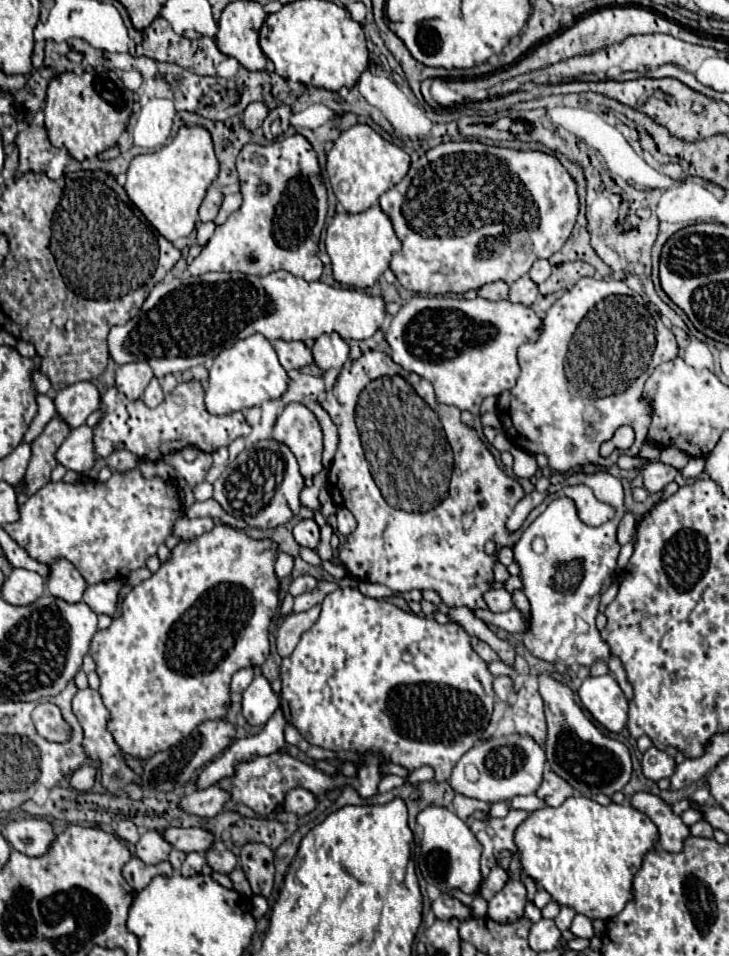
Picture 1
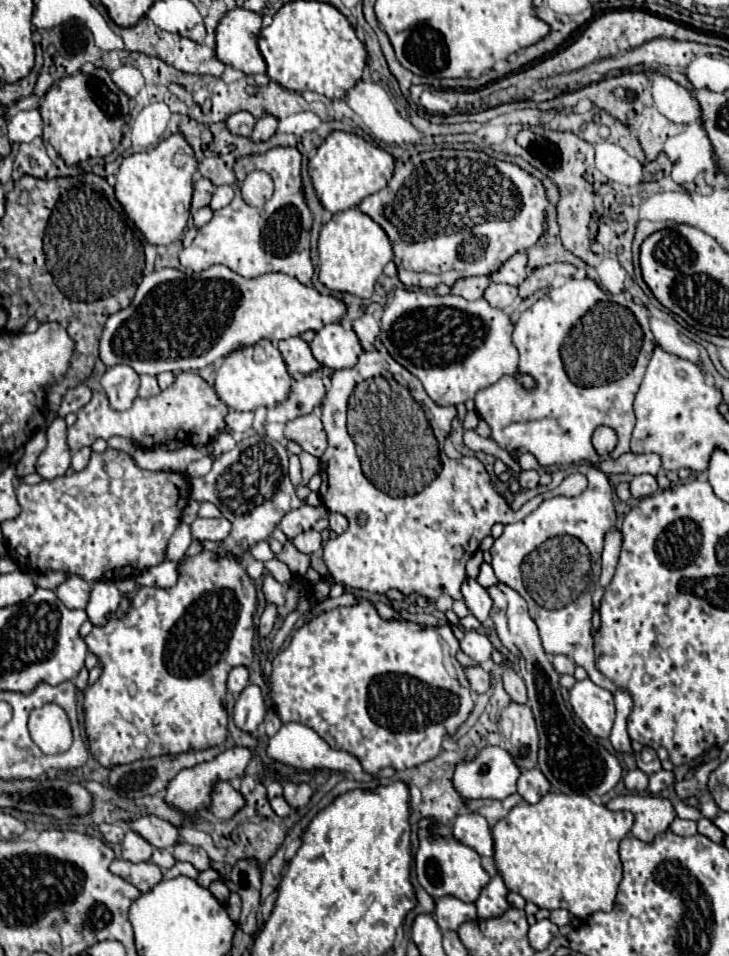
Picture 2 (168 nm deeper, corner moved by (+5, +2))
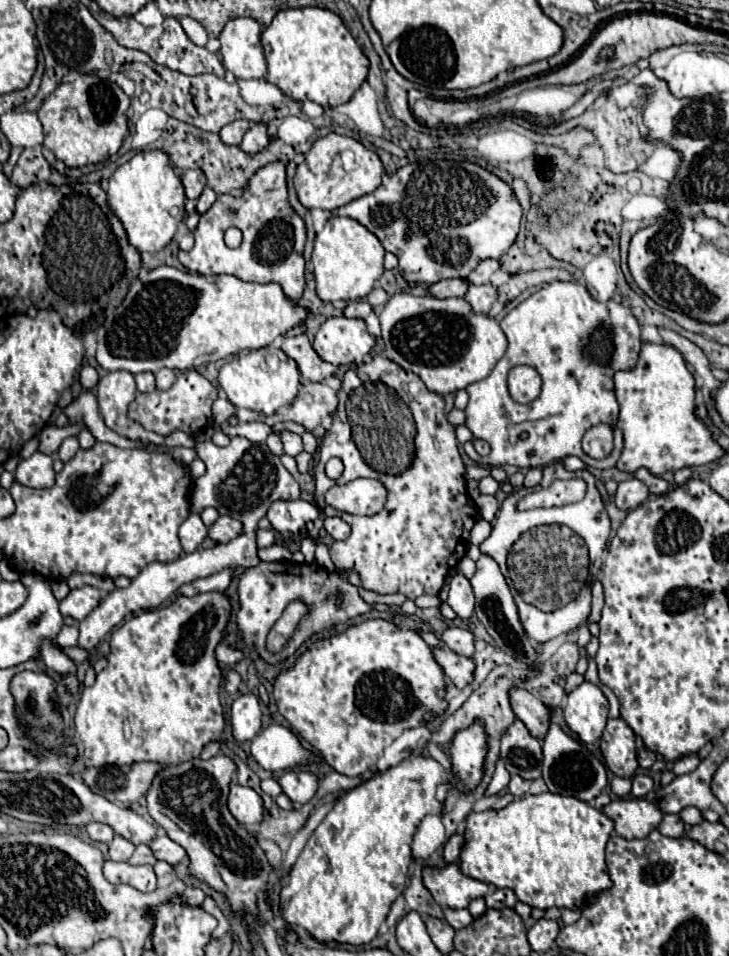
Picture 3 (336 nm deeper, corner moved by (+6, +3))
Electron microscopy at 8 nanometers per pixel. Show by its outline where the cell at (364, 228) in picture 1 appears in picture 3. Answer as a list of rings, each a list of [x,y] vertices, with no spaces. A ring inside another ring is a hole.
[[[345,216],[329,218],[325,228],[315,238],[315,250],[311,258],[315,266],[313,274],[317,282],[317,296],[325,302],[337,302],[337,300],[349,302],[365,298],[385,270],[383,256],[385,256],[383,244],[363,224]]]

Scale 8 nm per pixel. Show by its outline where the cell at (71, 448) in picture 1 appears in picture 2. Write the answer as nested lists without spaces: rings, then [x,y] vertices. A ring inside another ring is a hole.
[[[54,417],[46,427],[48,445],[40,453],[36,461],[36,473],[44,481],[52,481],[54,477],[62,477],[70,467],[70,449],[66,443],[66,423],[62,417]]]

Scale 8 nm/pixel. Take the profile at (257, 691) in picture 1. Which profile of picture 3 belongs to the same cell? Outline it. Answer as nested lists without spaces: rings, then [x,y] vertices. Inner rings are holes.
[[[243,694],[239,696],[231,706],[231,728],[233,736],[243,740],[253,740],[255,734],[261,730],[261,706],[259,698],[255,694]]]

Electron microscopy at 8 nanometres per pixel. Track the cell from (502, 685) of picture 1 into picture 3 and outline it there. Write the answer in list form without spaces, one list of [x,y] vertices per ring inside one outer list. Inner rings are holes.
[[[433,648],[433,654],[437,656],[437,662],[441,664],[445,676],[451,678],[451,682],[457,688],[465,688],[467,684],[471,684],[473,672],[475,672],[473,660],[459,656],[457,652],[453,652],[449,648]]]

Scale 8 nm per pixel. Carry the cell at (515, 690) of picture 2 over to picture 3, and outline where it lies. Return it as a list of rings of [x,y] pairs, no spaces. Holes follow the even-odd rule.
[[[519,686],[509,688],[509,700],[511,700],[515,716],[529,728],[529,732],[533,732],[533,736],[543,740],[549,726],[547,706],[539,698],[535,698],[531,692]]]

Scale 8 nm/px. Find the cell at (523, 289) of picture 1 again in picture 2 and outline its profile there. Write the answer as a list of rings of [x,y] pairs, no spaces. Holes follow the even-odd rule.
[[[492,283],[486,287],[484,299],[490,301],[490,305],[494,305],[496,309],[506,309],[508,305],[512,305],[518,297],[518,289],[512,285],[500,285],[500,283]]]

